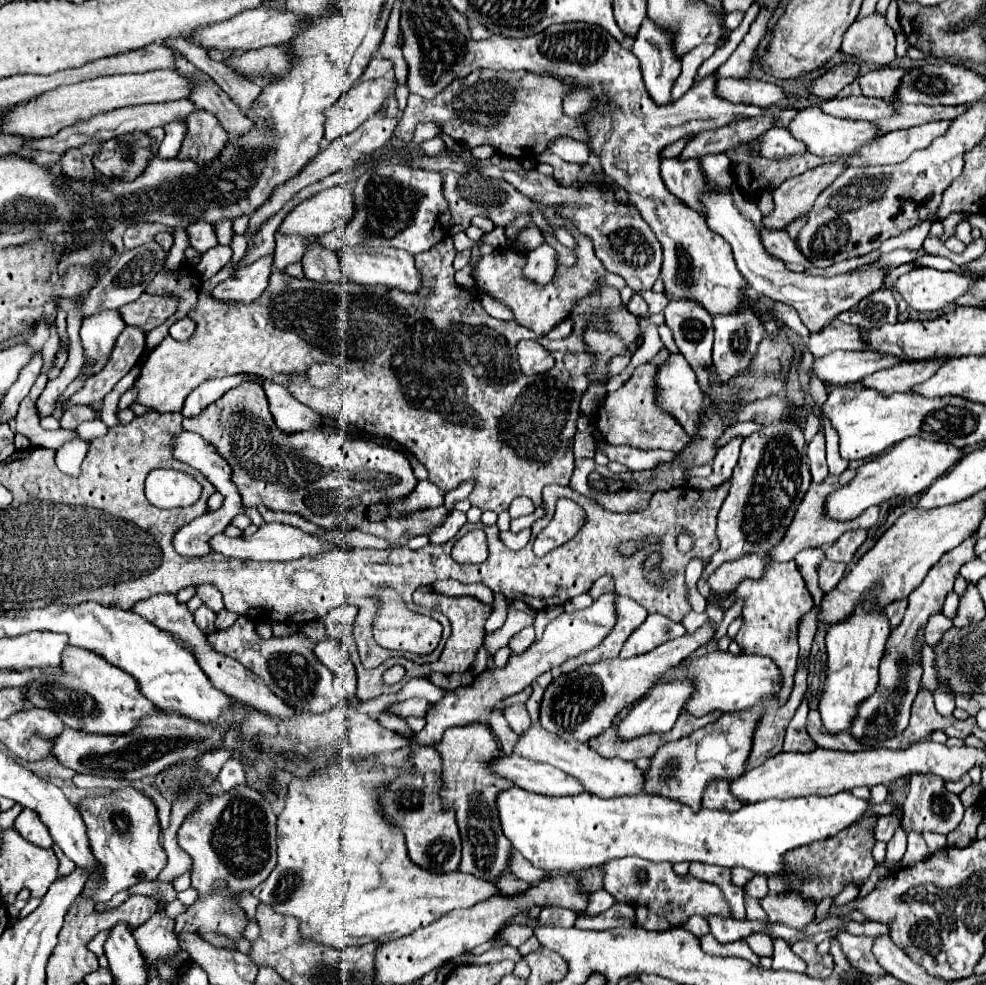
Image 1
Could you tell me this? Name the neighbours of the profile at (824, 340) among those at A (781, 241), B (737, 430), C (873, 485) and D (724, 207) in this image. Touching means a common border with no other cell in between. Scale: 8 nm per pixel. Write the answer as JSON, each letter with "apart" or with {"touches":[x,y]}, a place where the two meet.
{"A":"apart","B":"apart","C":"apart","D":{"touches":[824,326]}}

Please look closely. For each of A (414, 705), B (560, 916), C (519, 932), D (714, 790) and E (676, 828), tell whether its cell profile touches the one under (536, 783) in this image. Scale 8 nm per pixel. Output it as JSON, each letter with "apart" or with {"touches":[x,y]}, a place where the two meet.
{"A":"apart","B":"apart","C":"apart","D":"apart","E":{"touches":[544,794]}}

